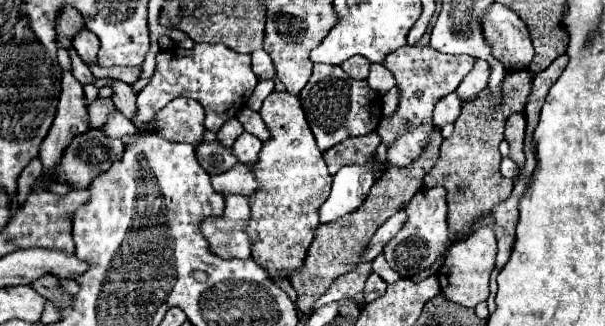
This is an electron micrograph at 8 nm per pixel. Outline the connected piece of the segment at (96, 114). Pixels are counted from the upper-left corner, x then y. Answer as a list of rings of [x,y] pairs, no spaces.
[[[99,98],[89,104],[89,118],[91,118],[91,128],[101,128],[109,114],[115,112],[115,104],[111,98]]]

